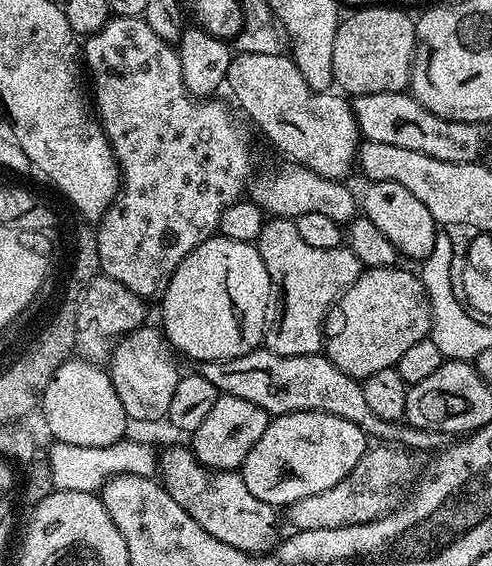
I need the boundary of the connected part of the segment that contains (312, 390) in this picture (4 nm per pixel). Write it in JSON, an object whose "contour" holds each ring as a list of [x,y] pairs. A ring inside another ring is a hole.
{"contour":[[[258,348],[251,353],[225,361],[198,363],[195,372],[215,385],[218,393],[233,395],[259,405],[271,416],[290,414],[293,411],[327,411],[343,416],[360,425],[366,435],[375,435],[378,441],[393,444],[399,436],[399,422],[379,419],[365,400],[362,383],[349,378],[341,369],[335,368],[322,353],[299,357],[283,357],[270,350]]]}

